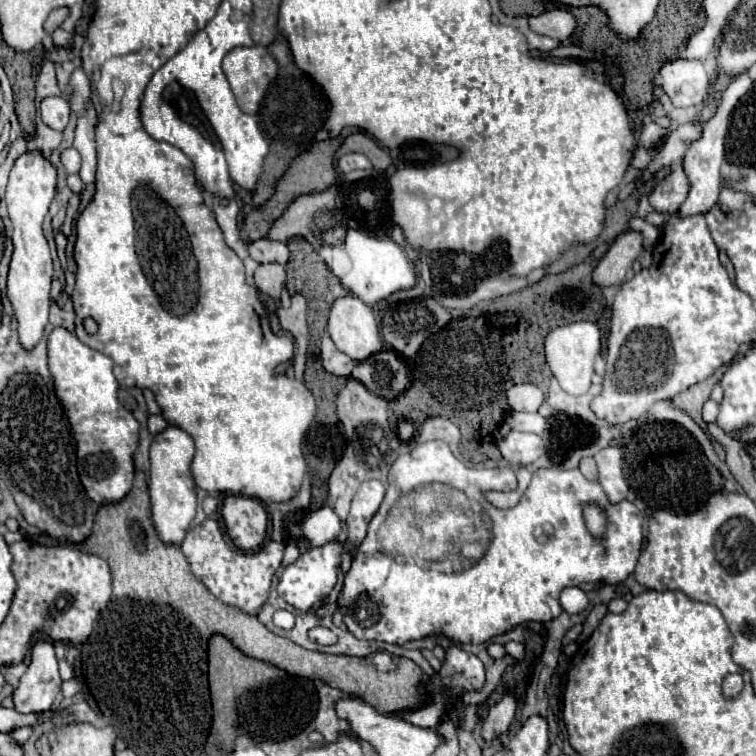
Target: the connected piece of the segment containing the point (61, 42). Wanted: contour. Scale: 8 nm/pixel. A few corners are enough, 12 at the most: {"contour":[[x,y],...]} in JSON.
{"contour":[[61,27],[51,33],[57,47],[69,47],[73,35]]}

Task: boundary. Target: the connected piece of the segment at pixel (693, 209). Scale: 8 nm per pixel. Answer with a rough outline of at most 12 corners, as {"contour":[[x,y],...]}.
{"contour":[[731,79],[715,115],[685,153],[691,189],[679,215],[707,213],[723,187],[729,115],[751,89]]}

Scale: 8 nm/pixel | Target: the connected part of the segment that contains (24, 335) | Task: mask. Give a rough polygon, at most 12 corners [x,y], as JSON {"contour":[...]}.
{"contour":[[41,153],[13,165],[7,295],[31,351],[49,319],[53,261],[43,217],[57,171]]}

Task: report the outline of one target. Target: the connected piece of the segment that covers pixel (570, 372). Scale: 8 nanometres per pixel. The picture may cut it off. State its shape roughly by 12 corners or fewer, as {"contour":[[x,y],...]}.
{"contour":[[591,321],[545,339],[547,365],[571,395],[589,391],[601,333]]}

